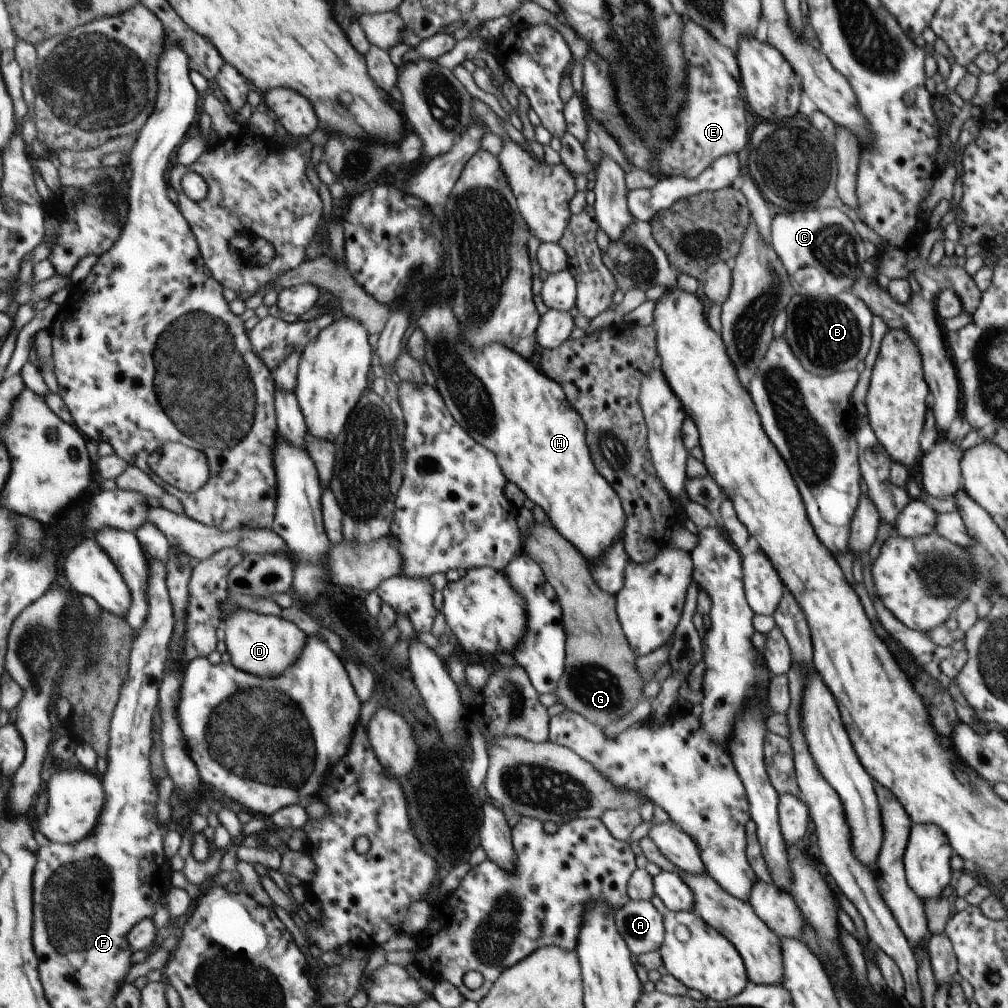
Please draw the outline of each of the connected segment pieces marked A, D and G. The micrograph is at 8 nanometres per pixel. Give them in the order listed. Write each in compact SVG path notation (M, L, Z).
M629 901L614 912L615 930L631 954L657 951L662 946L662 916L649 901Z
M239 609L225 618L225 644L231 664L248 673L273 679L285 674L302 655L309 636L297 624L282 617L264 615L257 611Z
M534 522L529 538L523 543L521 553L526 556L528 562L534 562L541 567L547 582L557 591L559 602L562 603L563 622L566 627L566 670L552 694L556 696L557 702L563 704L566 709L579 713L599 728L623 718L637 704L638 700L645 700L641 696L641 687L645 683L637 674L633 664L636 655L618 621L615 596L598 587L582 553L549 523Z

